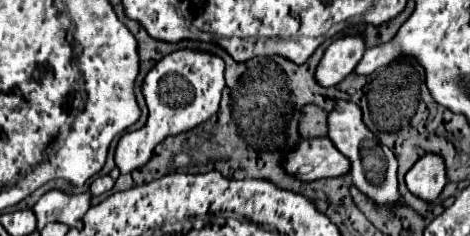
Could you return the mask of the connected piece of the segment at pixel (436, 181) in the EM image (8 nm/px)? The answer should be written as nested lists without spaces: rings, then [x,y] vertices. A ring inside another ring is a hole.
[[[422,157],[422,161],[416,161],[414,169],[406,173],[406,185],[410,193],[416,197],[432,203],[440,197],[444,185],[446,185],[446,173],[442,165],[442,157]]]

